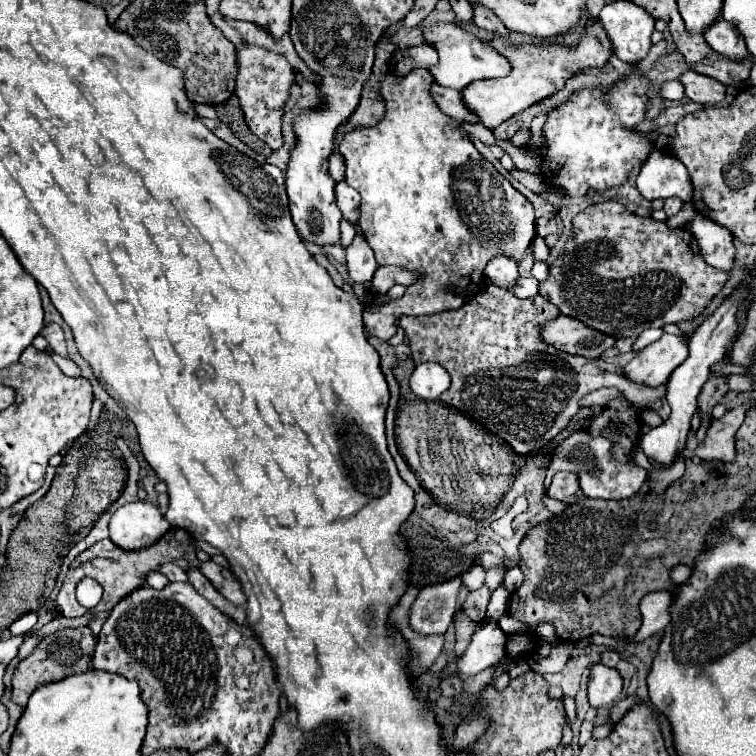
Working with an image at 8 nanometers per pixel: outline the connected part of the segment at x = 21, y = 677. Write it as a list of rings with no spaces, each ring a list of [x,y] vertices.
[[[88,626],[64,628],[64,630],[58,630],[58,632],[50,634],[50,636],[46,636],[34,648],[34,652],[18,664],[18,668],[14,672],[14,678],[12,678],[12,702],[20,704],[20,706],[26,706],[30,694],[40,684],[56,682],[56,680],[62,680],[62,678],[66,678],[70,674],[88,672],[94,648],[96,648],[96,638],[94,638],[94,634],[92,634],[92,630]]]

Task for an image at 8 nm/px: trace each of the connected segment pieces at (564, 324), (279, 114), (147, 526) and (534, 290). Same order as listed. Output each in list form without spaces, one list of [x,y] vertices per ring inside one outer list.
[[[558,316],[556,320],[548,322],[542,328],[542,340],[562,352],[584,358],[598,358],[604,350],[616,344],[614,336],[606,336],[604,332],[598,332],[570,316]]]
[[[242,44],[236,48],[238,58],[238,76],[236,76],[236,96],[240,100],[240,108],[244,112],[248,128],[266,142],[272,150],[280,150],[284,146],[282,138],[282,118],[284,118],[284,92],[294,82],[294,72],[288,68],[284,56],[276,52],[268,52],[260,46]]]
[[[132,502],[112,514],[110,540],[124,550],[146,548],[158,542],[168,528],[170,524],[166,524],[166,518],[156,504]]]
[[[530,276],[530,278],[520,278],[512,288],[512,294],[518,298],[530,298],[530,296],[538,296],[538,290],[540,290],[540,282]]]

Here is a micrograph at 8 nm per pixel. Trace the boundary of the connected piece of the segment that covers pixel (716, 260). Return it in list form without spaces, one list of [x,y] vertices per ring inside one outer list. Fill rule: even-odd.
[[[696,216],[690,224],[688,224],[690,232],[694,234],[698,246],[700,246],[700,254],[702,258],[720,270],[730,270],[732,262],[734,262],[734,244],[732,244],[732,234],[730,230],[722,228],[720,224],[714,224],[710,218],[704,216]]]

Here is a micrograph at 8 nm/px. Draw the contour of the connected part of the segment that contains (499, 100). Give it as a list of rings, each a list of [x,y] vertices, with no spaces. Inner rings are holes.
[[[596,18],[586,22],[578,48],[509,46],[502,38],[494,38],[490,41],[490,45],[508,58],[512,66],[512,74],[506,78],[478,80],[468,84],[462,90],[462,100],[466,100],[466,108],[474,108],[474,112],[478,112],[478,120],[490,130],[500,126],[504,120],[508,120],[516,112],[522,112],[534,102],[540,102],[542,98],[560,90],[564,82],[580,68],[600,68],[612,56],[612,44],[606,32],[602,32],[602,24]]]

